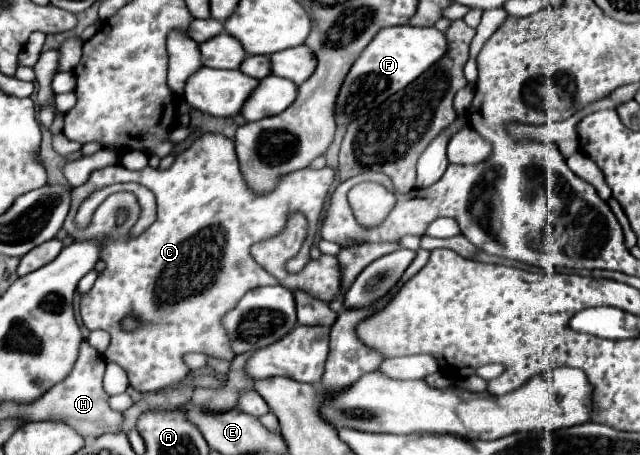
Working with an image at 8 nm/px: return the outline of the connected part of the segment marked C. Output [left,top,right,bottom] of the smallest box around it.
[64,134,334,392]

